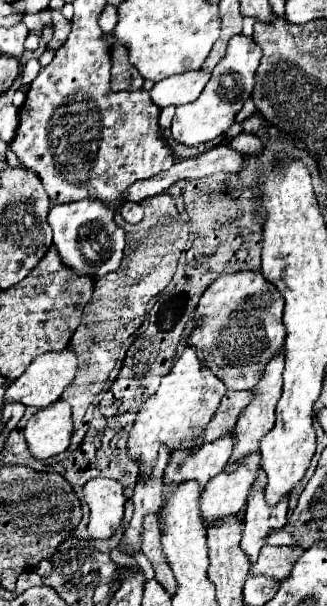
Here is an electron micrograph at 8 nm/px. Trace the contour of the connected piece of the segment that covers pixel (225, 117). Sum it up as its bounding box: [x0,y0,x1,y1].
[170,35,262,147]

